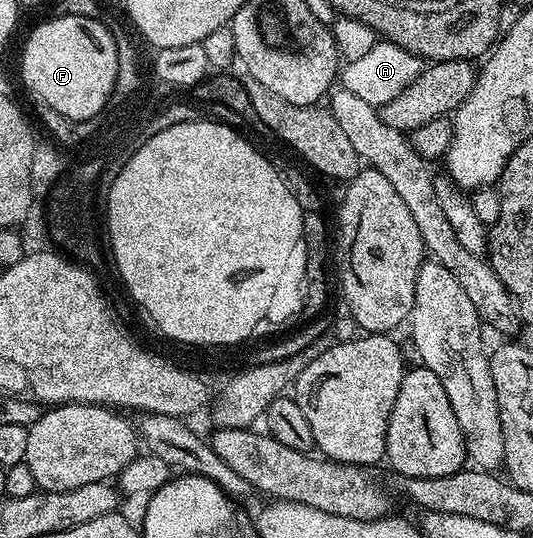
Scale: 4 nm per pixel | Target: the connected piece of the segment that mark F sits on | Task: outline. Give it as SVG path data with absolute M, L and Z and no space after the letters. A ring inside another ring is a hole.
M60 16L60 17L50 17L47 23L42 23L30 36L26 39L26 48L22 51L22 79L24 82L30 86L30 91L36 96L41 102L48 104L56 113L60 113L64 118L72 120L88 120L97 115L103 114L105 109L105 103L108 101L110 95L114 89L114 82L117 79L117 49L116 41L113 40L112 33L106 28L105 24L102 23L101 18L99 19L89 19L88 17L78 17L78 16Z

